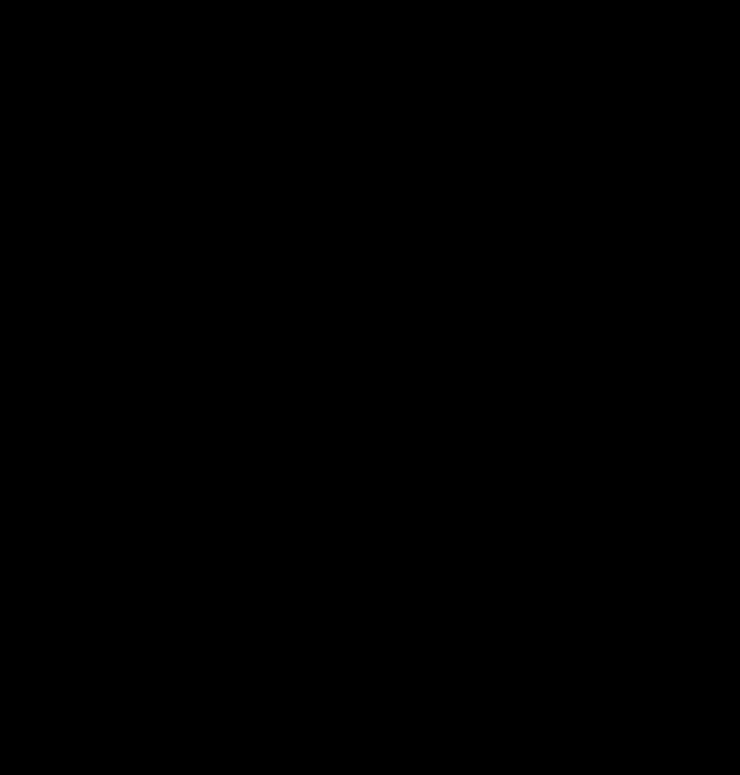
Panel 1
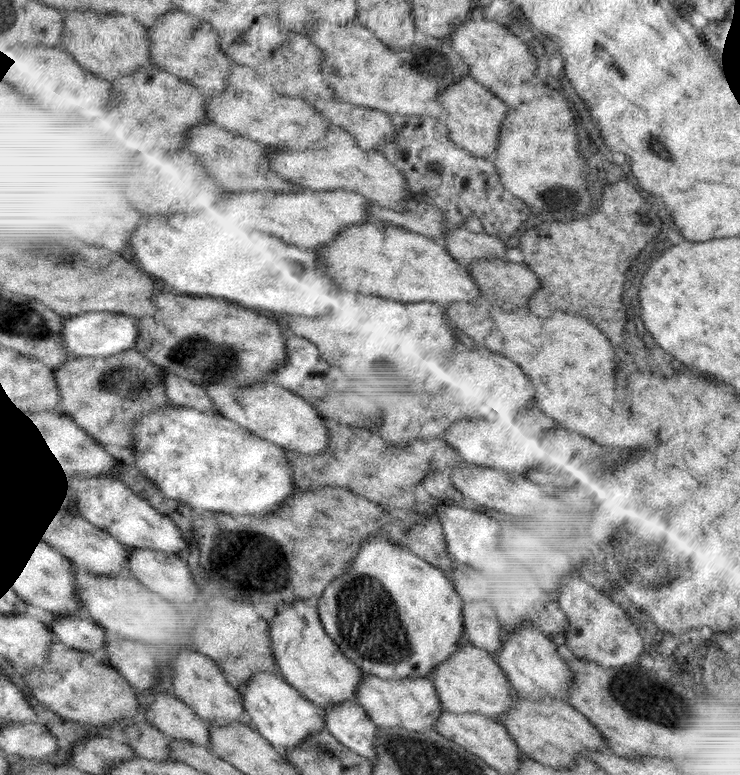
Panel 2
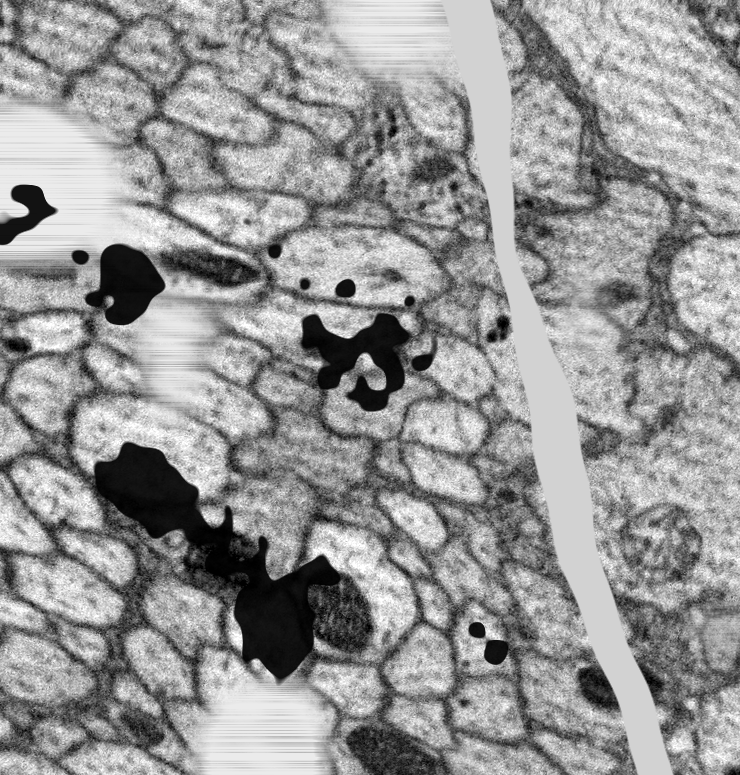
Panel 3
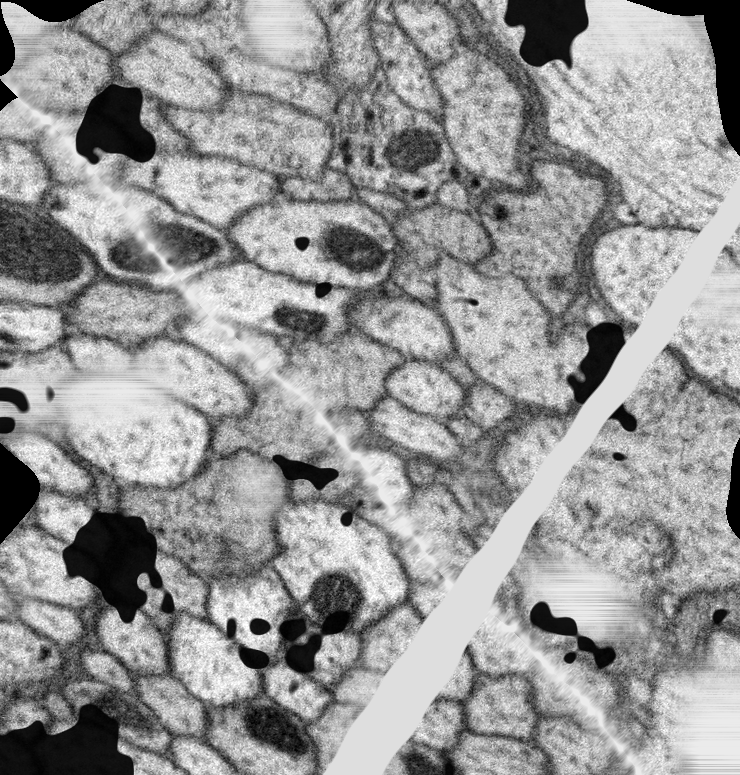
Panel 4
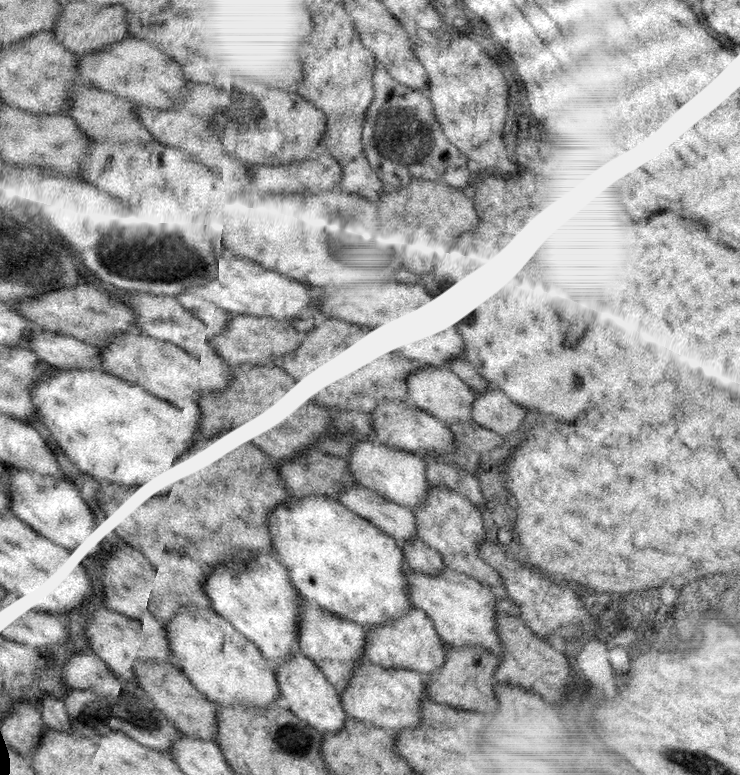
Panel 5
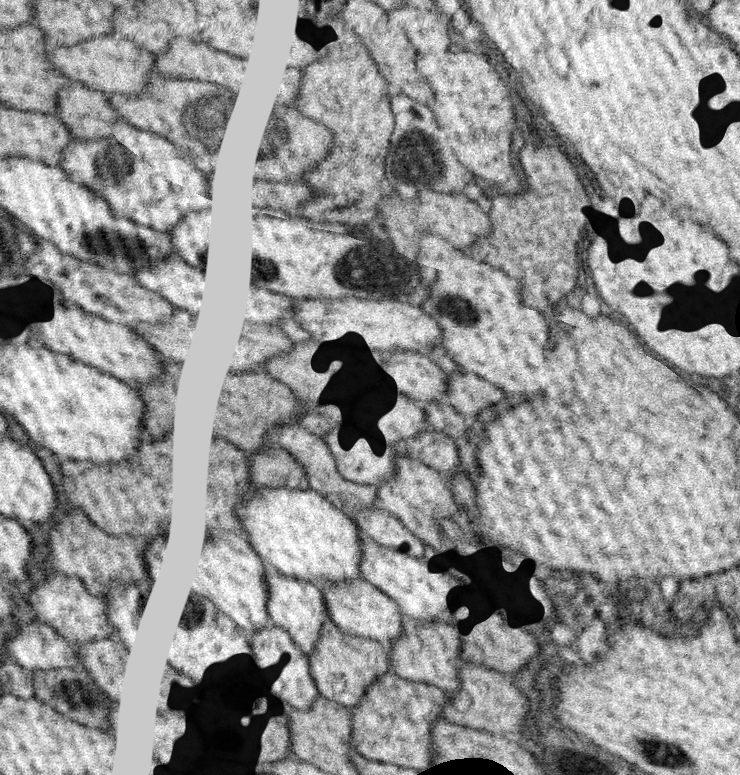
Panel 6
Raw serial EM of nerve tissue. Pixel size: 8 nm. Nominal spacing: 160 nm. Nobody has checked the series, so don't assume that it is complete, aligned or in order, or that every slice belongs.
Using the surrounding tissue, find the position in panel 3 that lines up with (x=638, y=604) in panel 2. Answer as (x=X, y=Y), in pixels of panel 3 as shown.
(x=648, y=596)

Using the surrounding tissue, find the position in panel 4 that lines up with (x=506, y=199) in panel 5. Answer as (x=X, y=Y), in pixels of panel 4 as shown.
(x=500, y=206)

